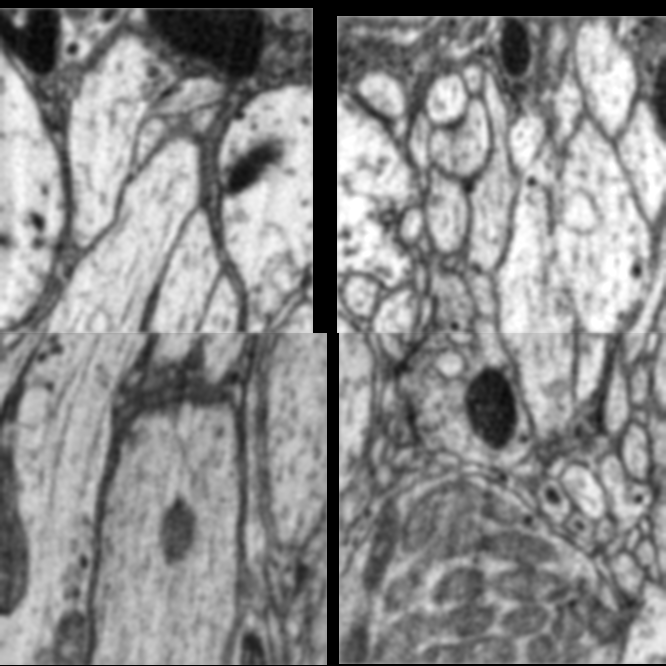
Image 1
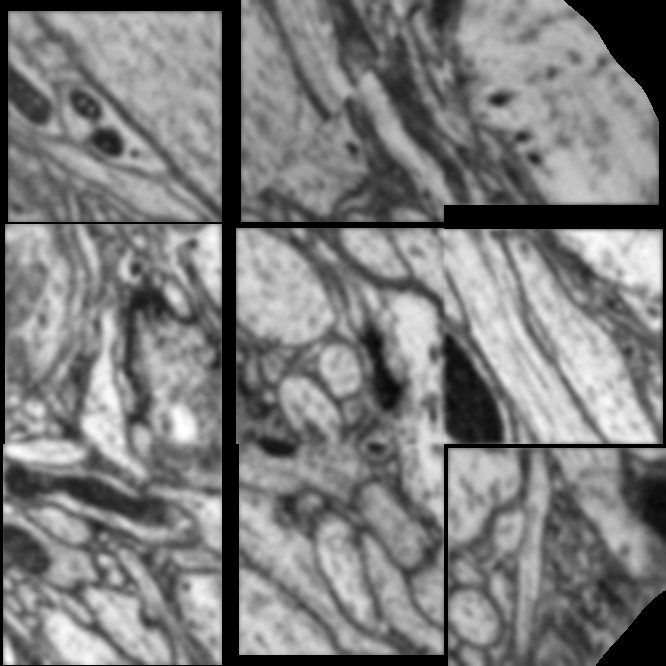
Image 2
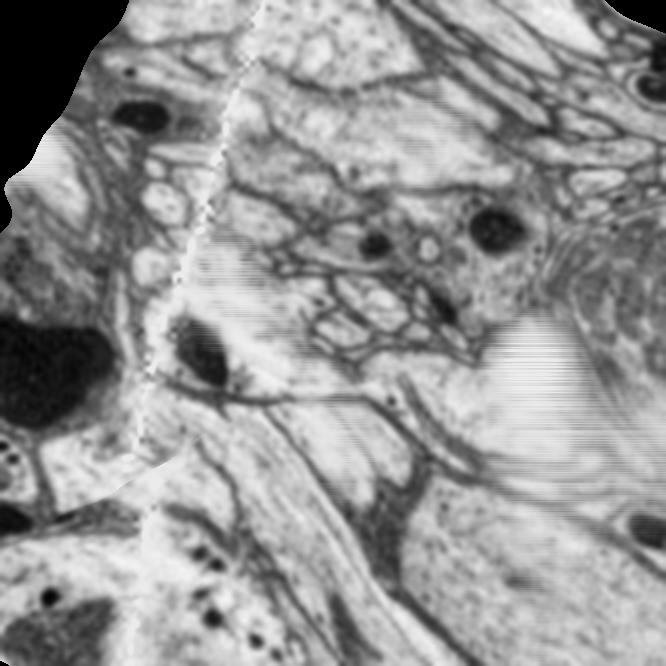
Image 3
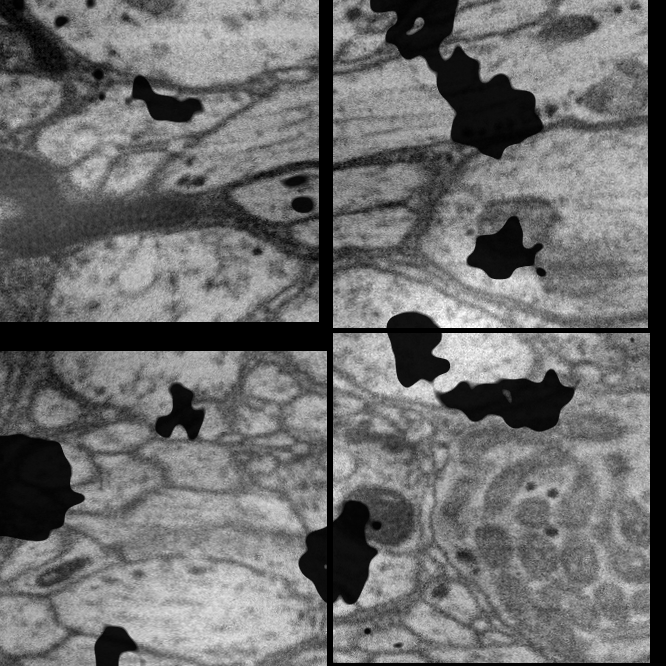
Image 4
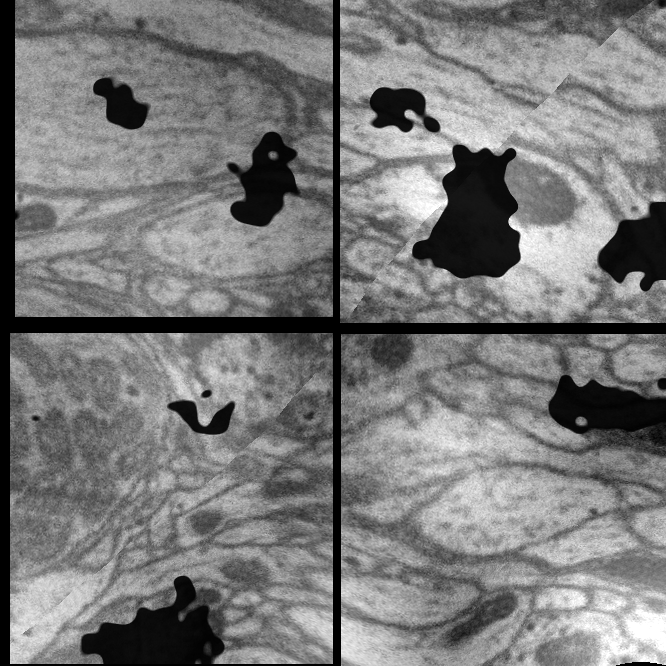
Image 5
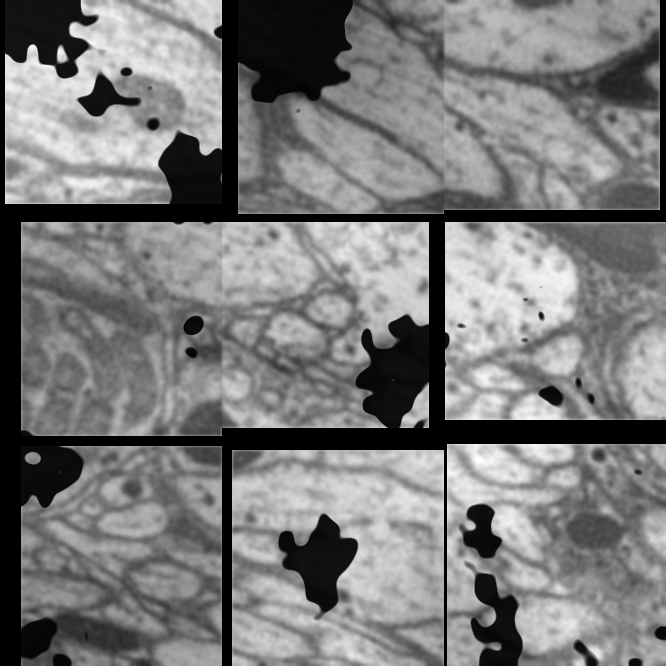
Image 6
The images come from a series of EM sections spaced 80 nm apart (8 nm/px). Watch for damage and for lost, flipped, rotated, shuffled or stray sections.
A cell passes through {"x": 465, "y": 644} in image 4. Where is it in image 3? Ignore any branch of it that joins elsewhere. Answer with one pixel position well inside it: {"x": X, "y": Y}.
{"x": 597, "y": 180}

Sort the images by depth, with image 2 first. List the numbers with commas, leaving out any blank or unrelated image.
2, 5, 3, 1, 6, 4

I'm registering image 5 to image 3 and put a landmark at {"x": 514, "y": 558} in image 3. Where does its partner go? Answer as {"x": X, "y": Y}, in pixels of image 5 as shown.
{"x": 153, "y": 140}

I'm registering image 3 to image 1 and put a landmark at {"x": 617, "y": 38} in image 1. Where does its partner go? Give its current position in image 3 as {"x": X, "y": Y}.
{"x": 173, "y": 0}

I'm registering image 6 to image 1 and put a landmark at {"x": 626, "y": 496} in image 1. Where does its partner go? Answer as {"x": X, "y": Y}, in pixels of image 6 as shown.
{"x": 128, "y": 560}

